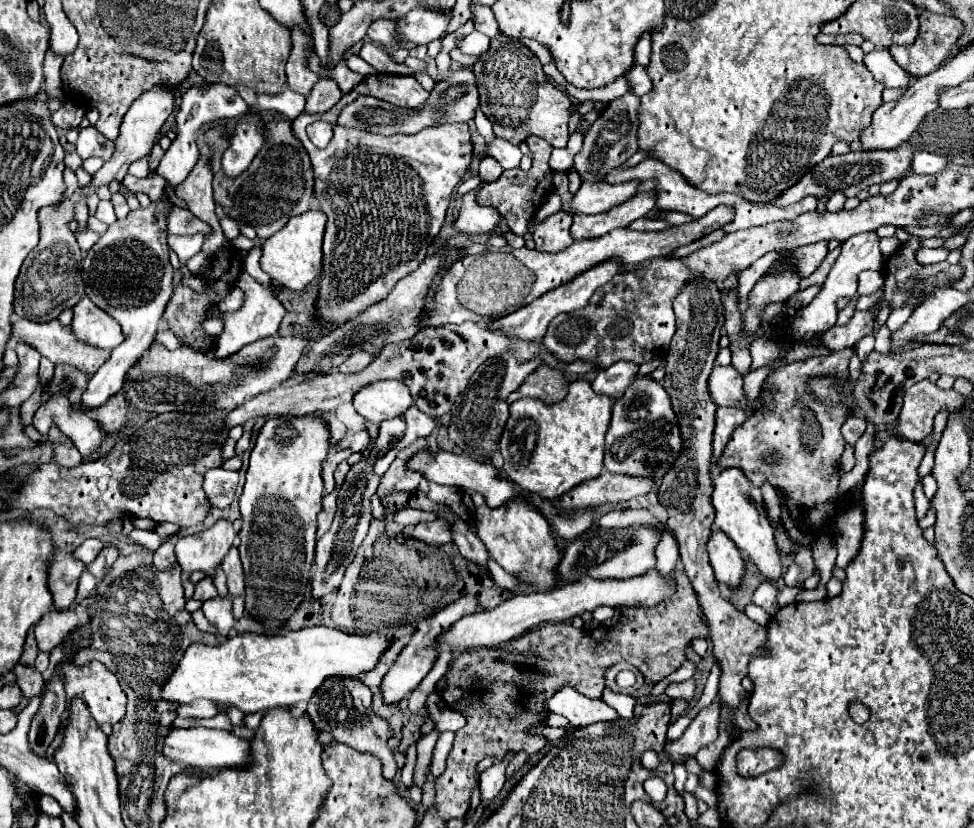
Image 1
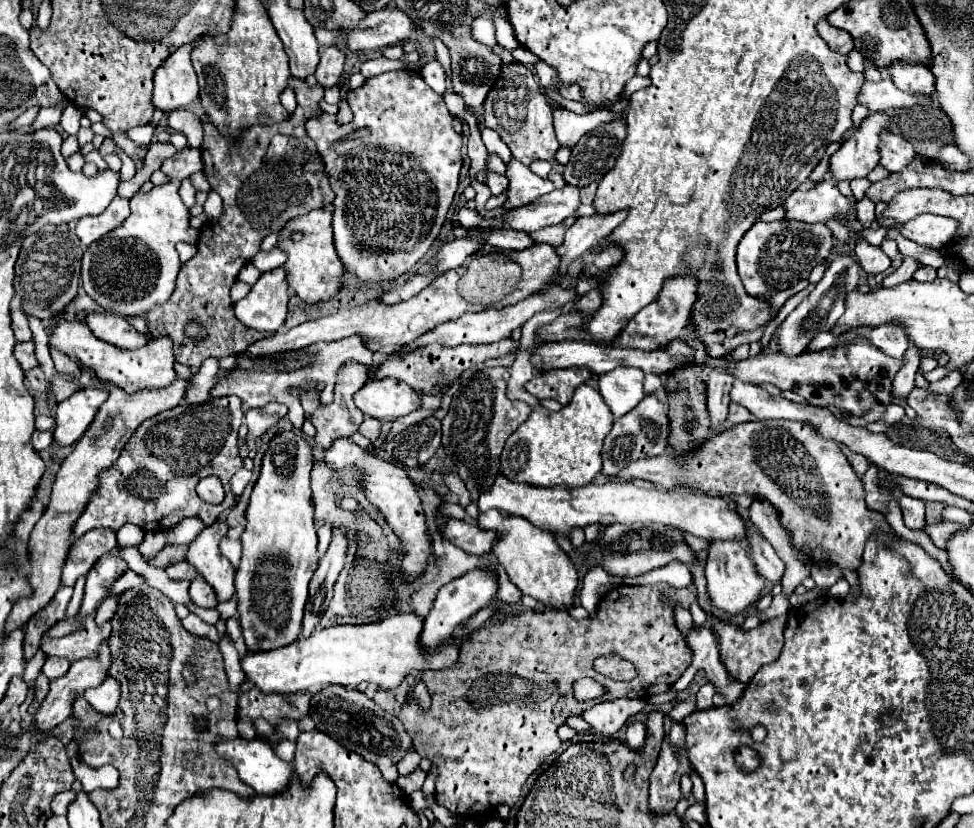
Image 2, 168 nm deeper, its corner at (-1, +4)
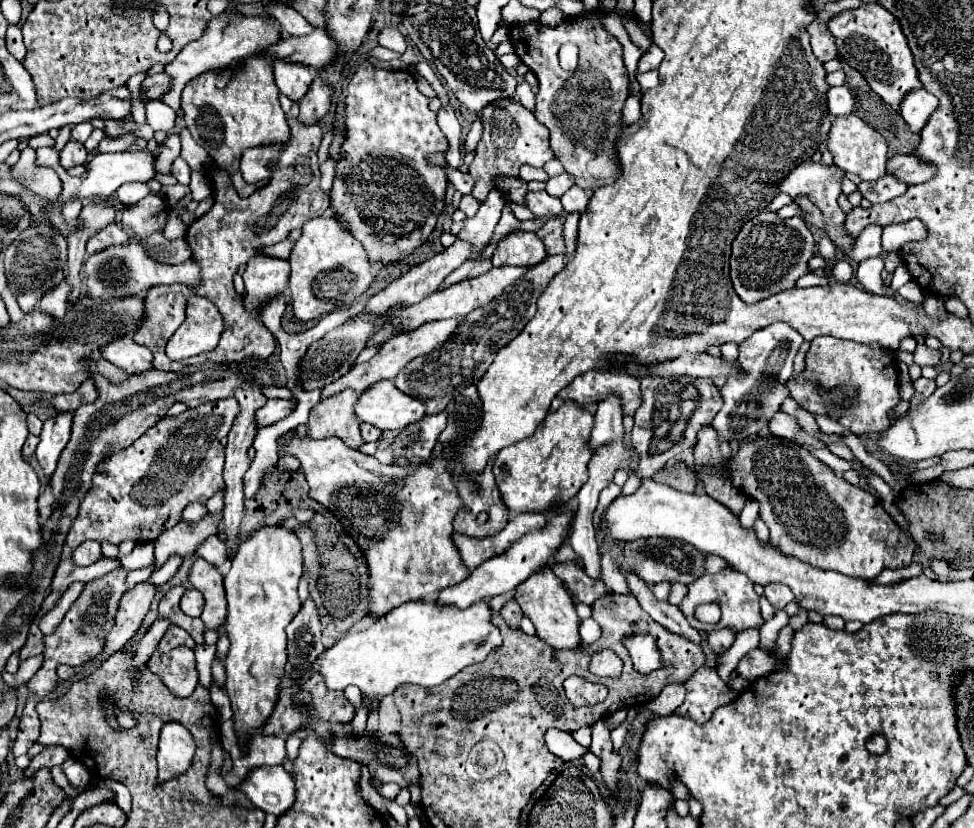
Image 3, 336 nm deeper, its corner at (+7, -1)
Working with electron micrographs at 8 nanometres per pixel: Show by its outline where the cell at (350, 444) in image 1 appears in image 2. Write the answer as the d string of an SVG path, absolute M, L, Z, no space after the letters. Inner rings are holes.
M365 419L361 423L361 427L359 427L359 433L363 437L367 437L369 441L375 441L379 437L379 433L381 433L381 423L377 419Z

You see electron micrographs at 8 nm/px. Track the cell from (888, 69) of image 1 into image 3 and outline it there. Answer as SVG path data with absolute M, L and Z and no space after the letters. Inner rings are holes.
M925 88L913 90L905 96L903 104L901 104L901 116L907 122L907 126L911 128L911 132L919 134L921 128L927 124L931 112L937 108L939 100L929 94Z

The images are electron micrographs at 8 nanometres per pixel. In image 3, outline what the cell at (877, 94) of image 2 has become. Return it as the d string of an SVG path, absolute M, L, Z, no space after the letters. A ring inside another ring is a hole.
M839 86L839 88L829 88L827 92L827 110L833 116L847 116L853 112L855 106L855 96L851 94L849 86Z

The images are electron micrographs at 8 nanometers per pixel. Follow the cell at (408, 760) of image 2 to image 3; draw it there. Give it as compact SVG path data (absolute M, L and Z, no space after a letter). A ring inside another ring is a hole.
M371 779L370 784L376 791L384 797L395 799L396 796L400 793L401 787L395 783L386 783Z

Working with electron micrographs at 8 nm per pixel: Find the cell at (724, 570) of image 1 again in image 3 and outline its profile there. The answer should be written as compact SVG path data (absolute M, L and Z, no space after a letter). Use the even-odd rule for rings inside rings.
M727 568L727 570L719 572L719 574L703 574L693 584L687 584L687 594L685 594L683 602L679 604L679 608L681 608L683 616L689 620L689 624L693 628L697 628L699 632L705 632L705 634L709 634L713 630L721 630L721 628L731 628L735 634L739 634L739 632L743 632L747 628L761 628L761 624L763 624L761 610L759 610L759 596L755 594L751 580L747 580L745 574L741 574L737 570L731 570L731 568ZM713 600L717 600L719 606L721 606L721 612L723 612L721 620L715 626L695 620L693 618L695 606L707 604L707 602L713 602Z

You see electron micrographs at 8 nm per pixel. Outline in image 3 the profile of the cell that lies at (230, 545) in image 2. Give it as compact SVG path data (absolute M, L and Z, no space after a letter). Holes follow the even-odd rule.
M209 536L209 540L205 540L201 544L201 548L197 548L195 556L207 560L209 564L217 566L223 574L229 570L229 560L227 560L227 550L225 544L221 542L219 536Z

